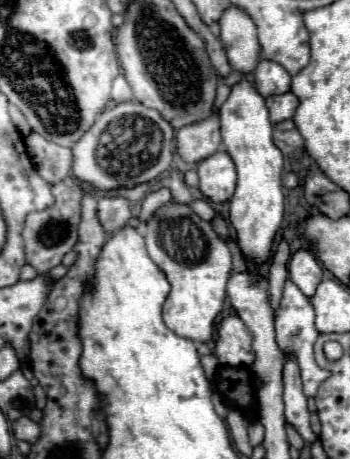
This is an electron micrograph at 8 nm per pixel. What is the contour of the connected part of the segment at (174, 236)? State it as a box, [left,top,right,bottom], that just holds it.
[144,203,232,343]

